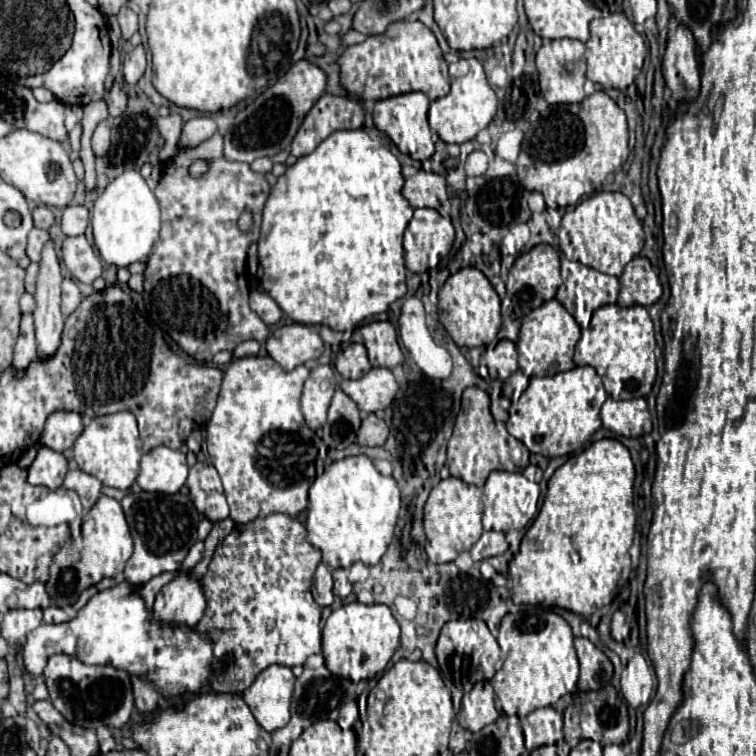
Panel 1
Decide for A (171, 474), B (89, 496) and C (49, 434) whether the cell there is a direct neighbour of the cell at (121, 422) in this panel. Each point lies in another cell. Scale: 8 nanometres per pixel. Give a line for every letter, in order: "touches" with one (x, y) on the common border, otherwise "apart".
A: touches (139, 468)
B: touches (90, 474)
C: touches (78, 436)

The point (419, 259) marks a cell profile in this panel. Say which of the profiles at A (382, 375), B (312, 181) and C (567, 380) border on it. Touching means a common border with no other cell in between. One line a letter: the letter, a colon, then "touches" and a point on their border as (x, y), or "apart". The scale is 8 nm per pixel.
A: apart
B: touches (402, 241)
C: apart

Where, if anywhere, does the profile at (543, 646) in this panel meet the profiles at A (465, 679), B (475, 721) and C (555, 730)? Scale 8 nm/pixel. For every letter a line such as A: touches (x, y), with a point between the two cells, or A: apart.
A: touches (502, 656)
B: touches (494, 698)
C: touches (535, 710)

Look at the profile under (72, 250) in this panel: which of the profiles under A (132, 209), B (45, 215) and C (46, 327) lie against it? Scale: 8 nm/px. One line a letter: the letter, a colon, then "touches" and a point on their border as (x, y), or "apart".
A: touches (99, 255)
B: apart
C: touches (60, 261)

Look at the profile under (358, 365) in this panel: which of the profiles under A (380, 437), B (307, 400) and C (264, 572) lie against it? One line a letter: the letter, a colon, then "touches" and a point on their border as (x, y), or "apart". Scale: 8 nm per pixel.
A: apart
B: touches (335, 370)
C: apart

